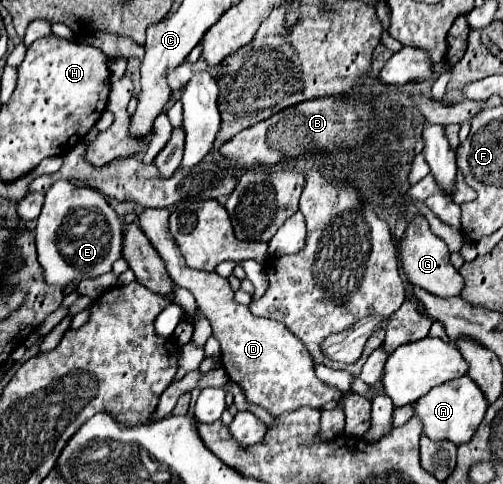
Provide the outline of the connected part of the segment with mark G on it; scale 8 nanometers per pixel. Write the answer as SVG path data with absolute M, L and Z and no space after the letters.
M423 216L415 218L409 224L405 236L399 242L401 242L401 252L399 254L401 254L403 272L407 272L411 284L417 284L419 288L425 288L427 292L431 292L431 294L435 294L439 298L451 298L451 296L461 294L465 282L463 282L461 274L449 262L447 244L429 230L429 222Z

